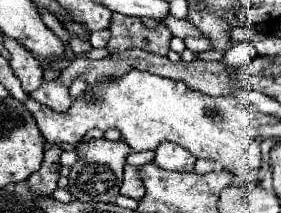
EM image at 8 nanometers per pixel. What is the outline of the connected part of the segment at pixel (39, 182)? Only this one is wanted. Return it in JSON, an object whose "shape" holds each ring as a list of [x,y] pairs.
{"shape":[[[58,145],[48,149],[44,159],[42,159],[42,167],[28,177],[28,189],[36,197],[52,195],[52,191],[56,189],[58,177],[60,177],[60,163],[58,163],[60,161],[60,153],[62,151],[60,151]]]}

